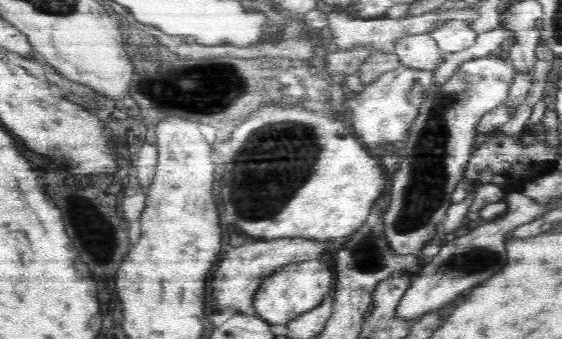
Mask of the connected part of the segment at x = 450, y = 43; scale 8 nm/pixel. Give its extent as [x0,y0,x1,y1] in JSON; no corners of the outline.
[430,20,477,53]

